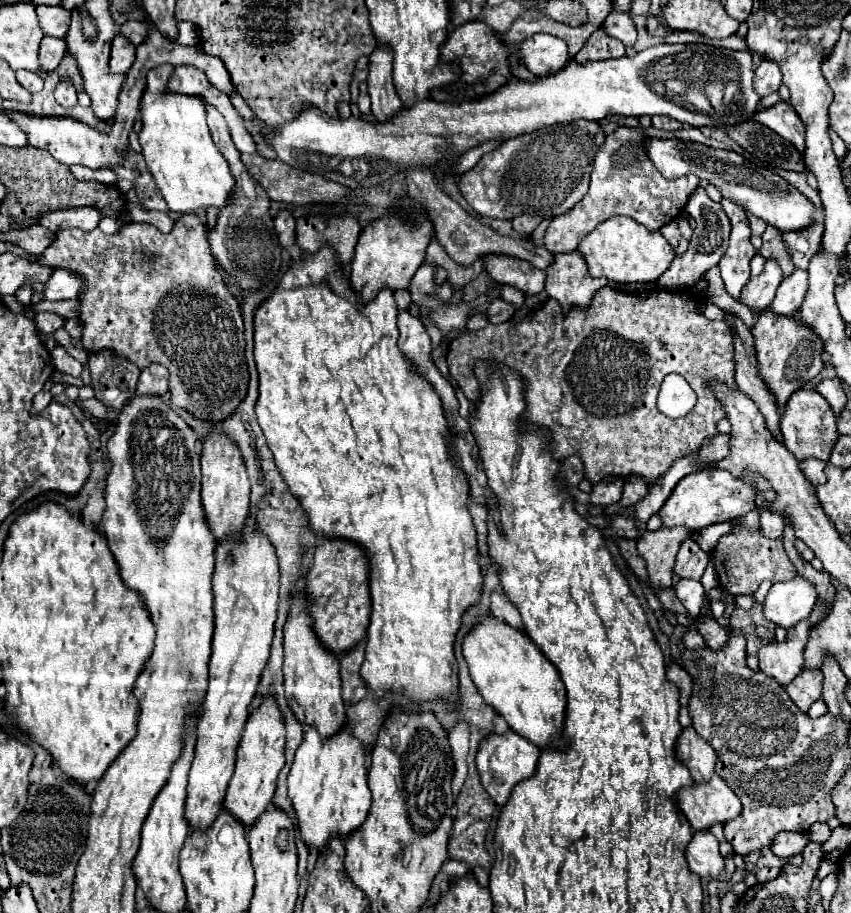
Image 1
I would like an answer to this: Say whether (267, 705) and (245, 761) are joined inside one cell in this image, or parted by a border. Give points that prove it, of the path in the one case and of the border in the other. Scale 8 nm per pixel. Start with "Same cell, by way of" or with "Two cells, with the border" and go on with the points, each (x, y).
Same cell, by way of (252, 745)

